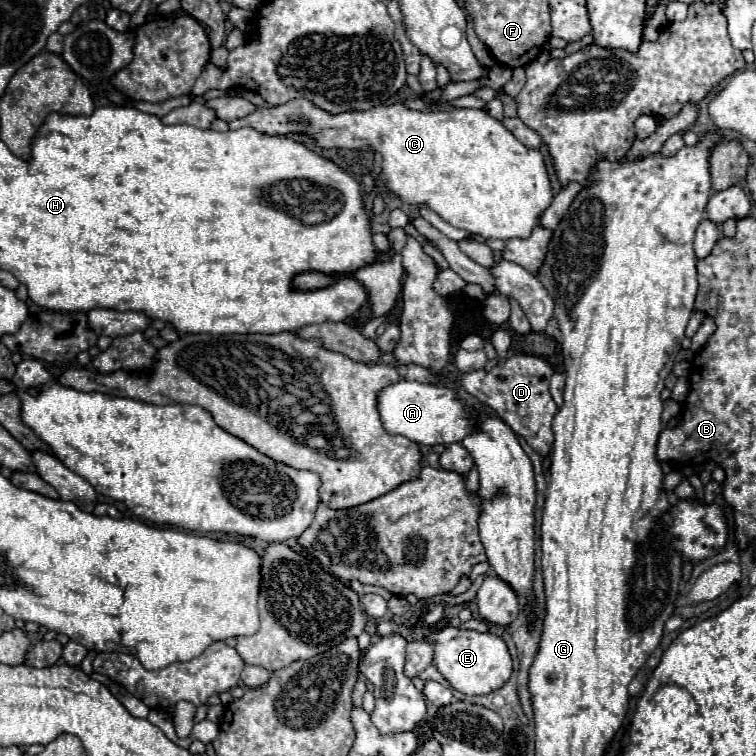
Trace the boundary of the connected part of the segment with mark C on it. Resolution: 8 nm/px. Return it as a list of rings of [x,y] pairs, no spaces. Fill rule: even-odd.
[[[293,99],[277,107],[259,107],[255,113],[229,123],[231,129],[239,129],[245,125],[251,125],[253,129],[267,135],[309,133],[323,149],[371,147],[383,155],[383,173],[387,179],[387,187],[403,203],[425,203],[453,227],[483,235],[487,239],[507,241],[513,237],[529,237],[531,229],[535,229],[535,221],[539,221],[543,209],[551,205],[553,197],[543,153],[539,149],[527,149],[511,131],[507,131],[507,127],[499,119],[491,117],[485,109],[411,111],[401,103],[395,103],[373,107],[369,111],[347,111],[329,115],[327,111],[313,107],[313,103],[307,99]]]

